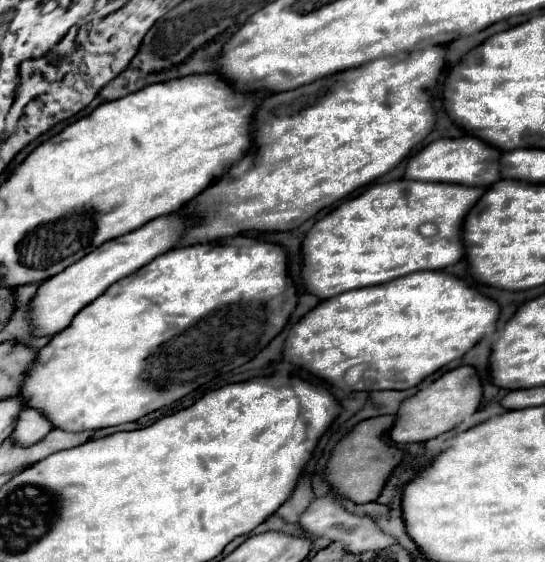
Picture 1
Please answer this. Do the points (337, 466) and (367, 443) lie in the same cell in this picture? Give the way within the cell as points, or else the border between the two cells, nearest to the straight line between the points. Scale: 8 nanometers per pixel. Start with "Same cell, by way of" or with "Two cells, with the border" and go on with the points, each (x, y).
Same cell, by way of (354, 457)

